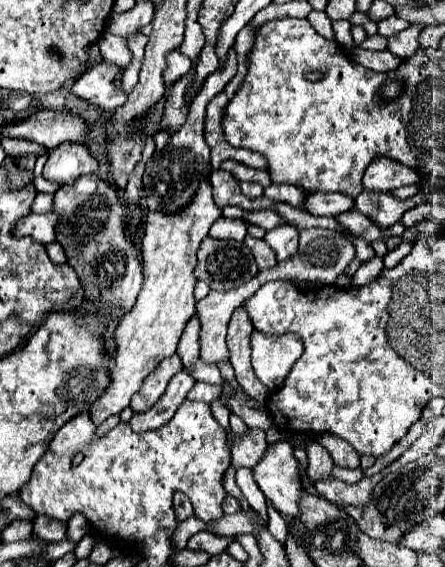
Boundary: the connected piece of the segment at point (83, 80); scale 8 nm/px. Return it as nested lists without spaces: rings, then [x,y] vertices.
[[[103,59],[101,63],[93,65],[81,77],[75,79],[71,93],[105,111],[113,111],[115,107],[127,101],[127,95],[119,87],[113,85],[119,71],[121,69],[117,65]]]

